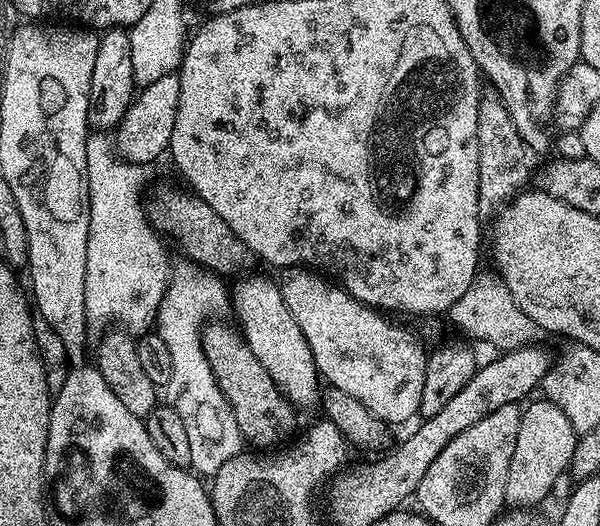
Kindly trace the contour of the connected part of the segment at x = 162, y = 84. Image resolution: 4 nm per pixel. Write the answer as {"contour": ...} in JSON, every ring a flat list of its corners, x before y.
{"contour":[[173,73,141,86,135,92,135,98,114,131,114,146,121,159,137,165,149,165,168,151,170,133,174,133,179,85,179,74]]}

